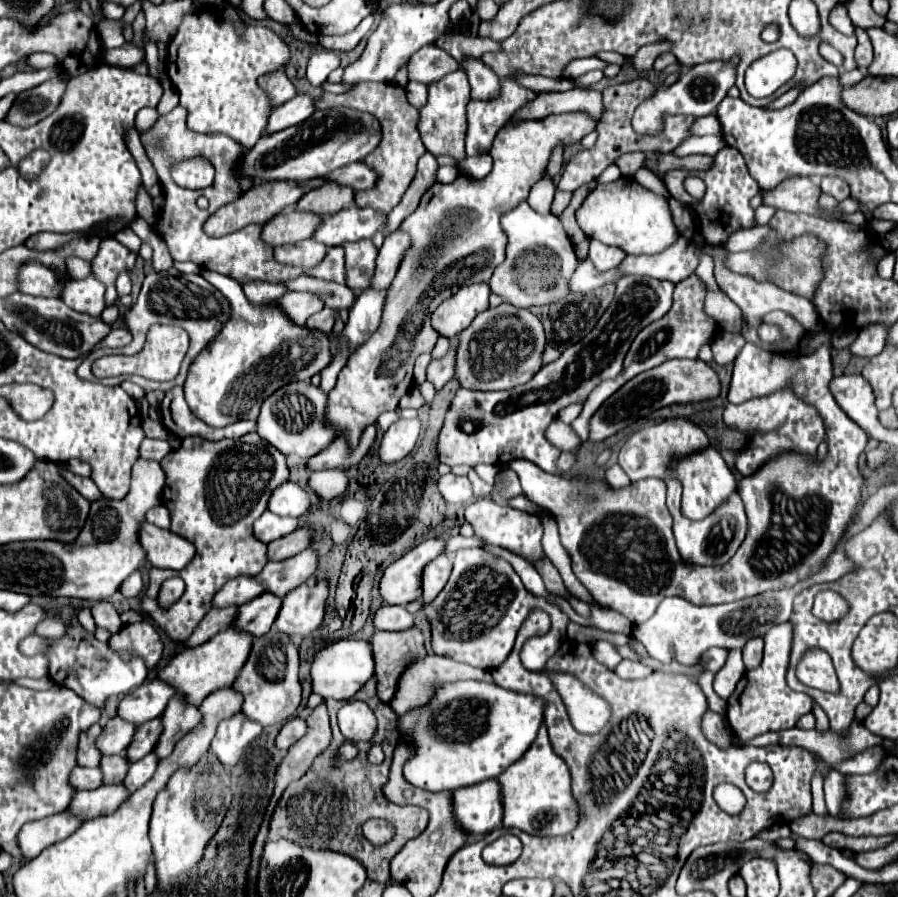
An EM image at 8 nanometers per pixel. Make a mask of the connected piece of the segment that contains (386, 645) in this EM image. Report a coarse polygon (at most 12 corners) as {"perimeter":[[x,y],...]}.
{"perimeter":[[416,626],[370,638],[378,698],[390,702],[404,666],[426,654]]}

